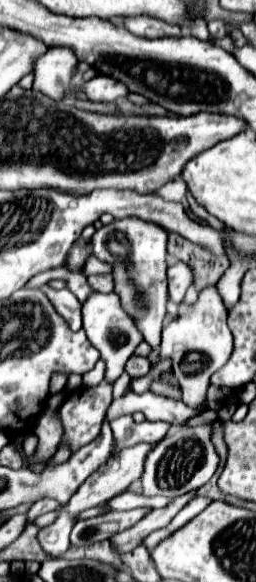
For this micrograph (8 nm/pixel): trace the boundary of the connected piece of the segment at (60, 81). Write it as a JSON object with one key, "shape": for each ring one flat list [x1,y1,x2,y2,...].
{"shape":[[49,49,35,61,33,91,41,91,51,99,63,99,71,95,71,73,75,65,77,57,71,49]]}

